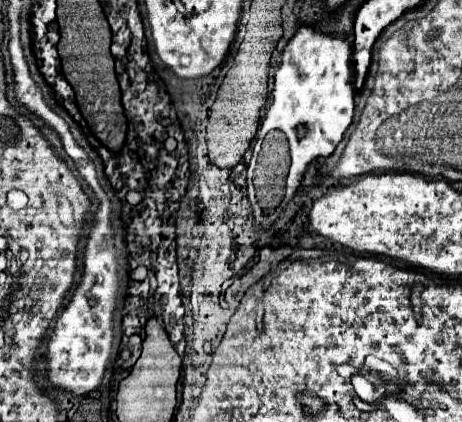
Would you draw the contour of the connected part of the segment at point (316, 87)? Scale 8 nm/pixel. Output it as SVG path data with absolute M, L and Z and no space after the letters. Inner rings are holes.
M301 27L283 51L281 67L275 73L271 105L259 127L253 151L257 153L259 145L263 143L269 131L279 129L285 133L291 157L287 189L285 189L285 205L297 193L309 163L317 157L329 157L341 143L347 127L353 121L355 87L353 87L353 69L349 61L351 53L353 51L347 37L327 35L313 27ZM297 125L307 125L303 135L297 133Z

